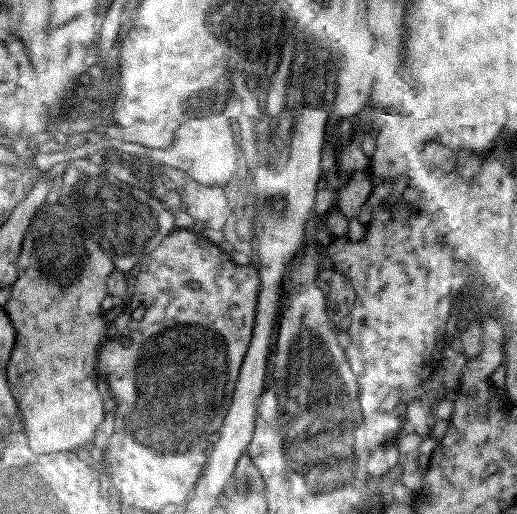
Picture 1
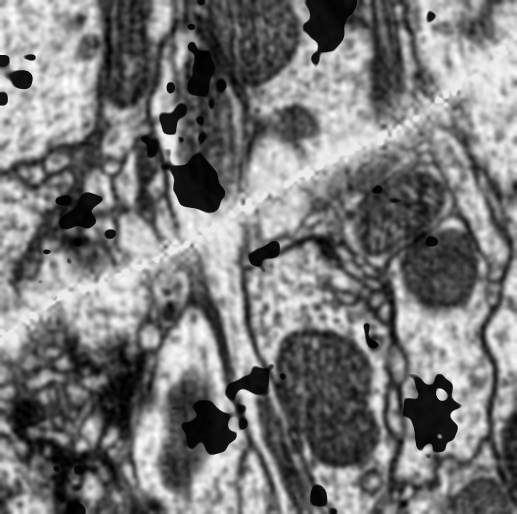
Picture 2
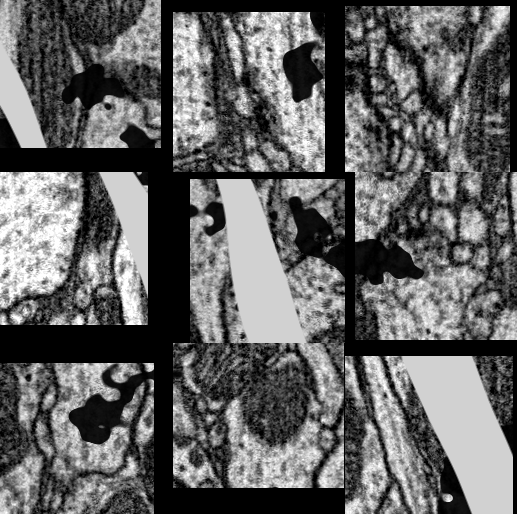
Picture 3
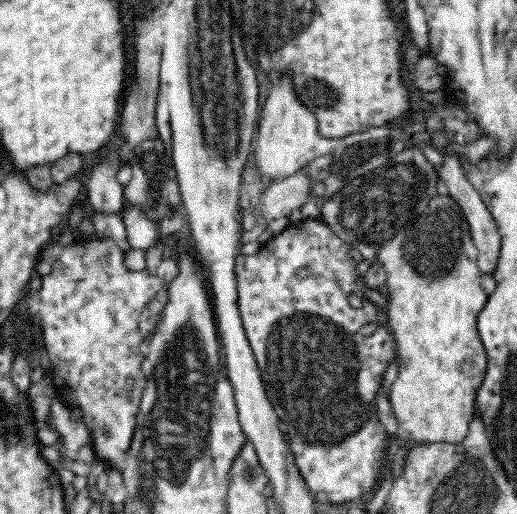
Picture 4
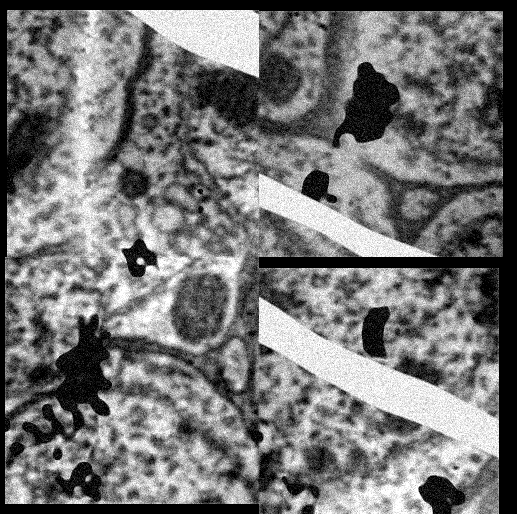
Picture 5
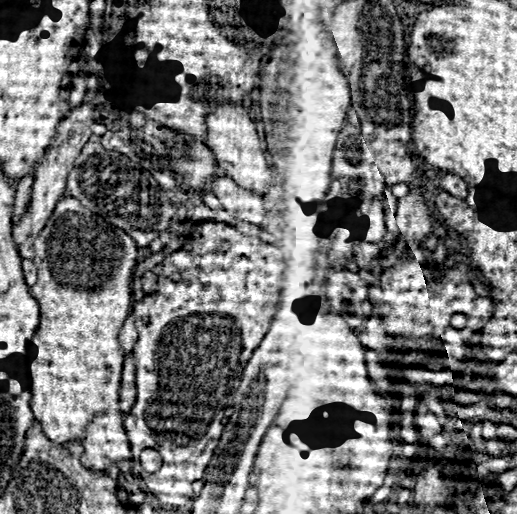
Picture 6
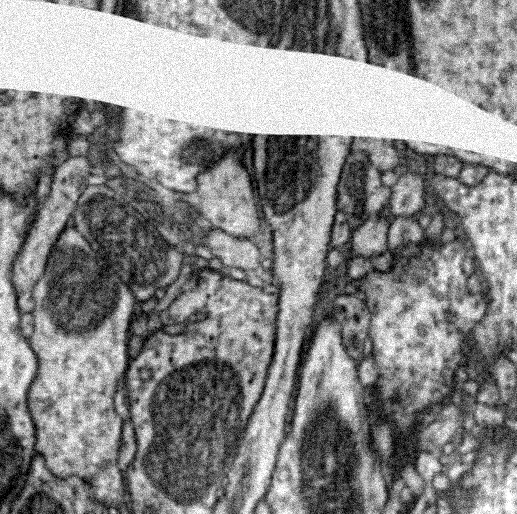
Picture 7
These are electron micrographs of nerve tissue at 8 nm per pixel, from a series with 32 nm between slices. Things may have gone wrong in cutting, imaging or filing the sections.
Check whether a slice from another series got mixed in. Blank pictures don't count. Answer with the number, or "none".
5

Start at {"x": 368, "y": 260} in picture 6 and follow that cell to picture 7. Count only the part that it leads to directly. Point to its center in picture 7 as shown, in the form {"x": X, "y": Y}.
{"x": 357, "y": 269}

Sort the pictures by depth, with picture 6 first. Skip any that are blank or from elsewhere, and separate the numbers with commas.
6, 2, 7, 3, 4, 1

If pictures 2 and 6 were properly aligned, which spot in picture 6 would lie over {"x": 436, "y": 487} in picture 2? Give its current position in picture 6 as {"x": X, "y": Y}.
{"x": 86, "y": 466}

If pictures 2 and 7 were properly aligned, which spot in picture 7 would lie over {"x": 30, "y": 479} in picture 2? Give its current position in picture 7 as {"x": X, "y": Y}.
{"x": 491, "y": 510}

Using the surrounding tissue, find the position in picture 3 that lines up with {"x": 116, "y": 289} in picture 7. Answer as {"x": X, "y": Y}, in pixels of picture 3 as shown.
{"x": 241, "y": 401}

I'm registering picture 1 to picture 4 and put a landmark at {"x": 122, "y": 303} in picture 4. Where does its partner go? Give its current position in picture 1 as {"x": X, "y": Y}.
{"x": 371, "y": 276}

